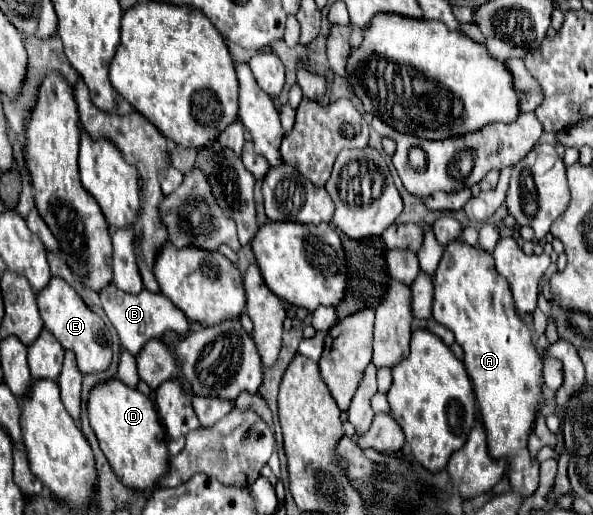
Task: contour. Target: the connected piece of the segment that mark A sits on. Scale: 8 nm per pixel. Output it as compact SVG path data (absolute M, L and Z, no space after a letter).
M453 240L445 246L445 254L439 262L439 268L435 272L435 294L433 294L433 318L437 324L447 326L453 334L457 344L461 344L465 356L463 364L465 370L473 382L477 400L479 400L479 412L481 420L487 430L487 446L489 454L493 458L507 458L509 460L509 480L513 484L513 490L521 492L523 496L529 496L537 490L539 484L539 464L537 458L529 454L527 450L527 438L535 422L535 414L539 412L543 404L541 396L541 360L539 354L531 342L529 328L521 322L515 310L513 294L507 282L497 274L495 260L489 252L479 250L475 246L469 246L465 240Z

